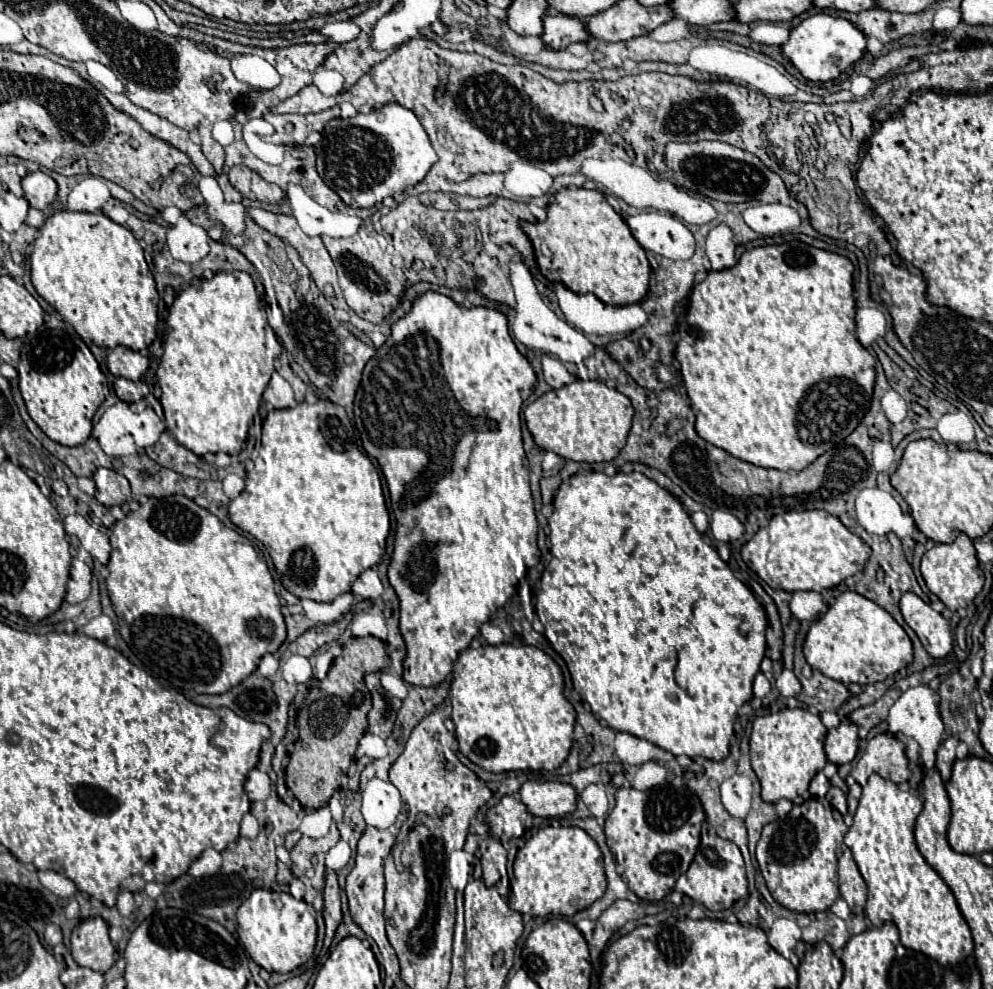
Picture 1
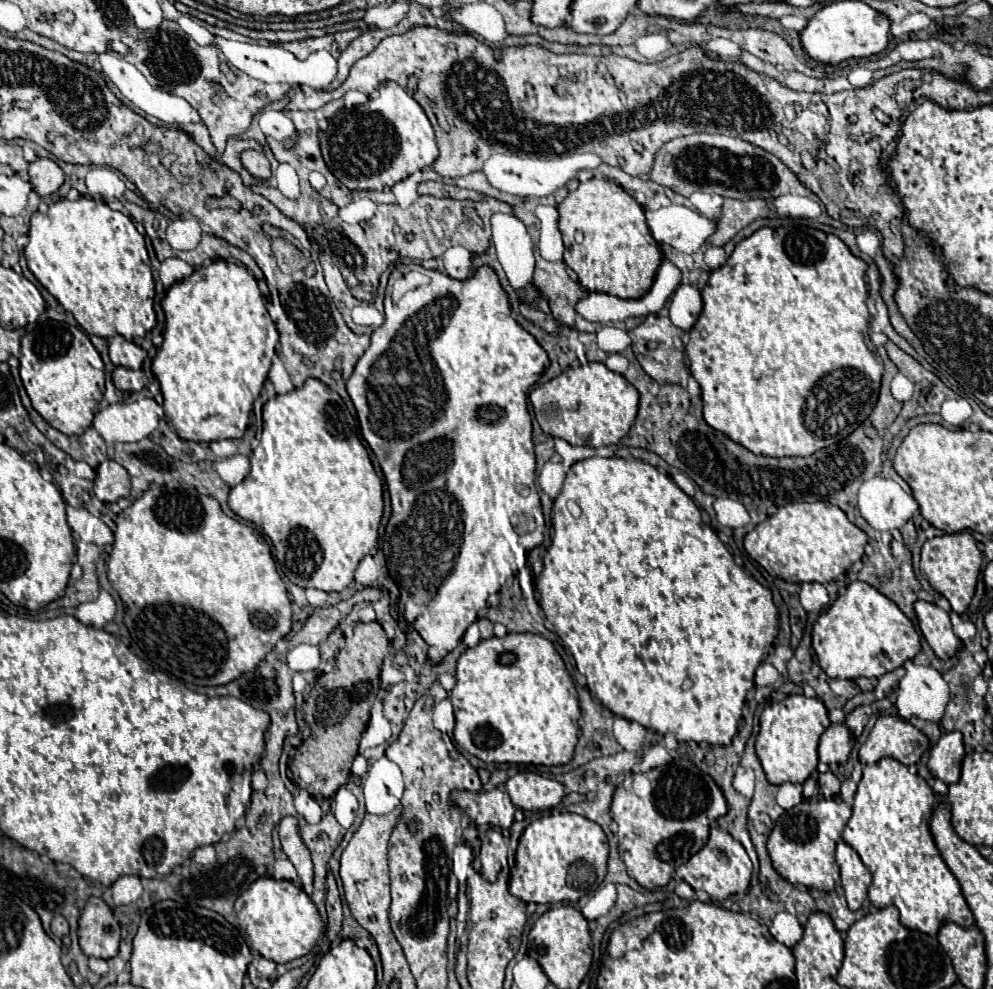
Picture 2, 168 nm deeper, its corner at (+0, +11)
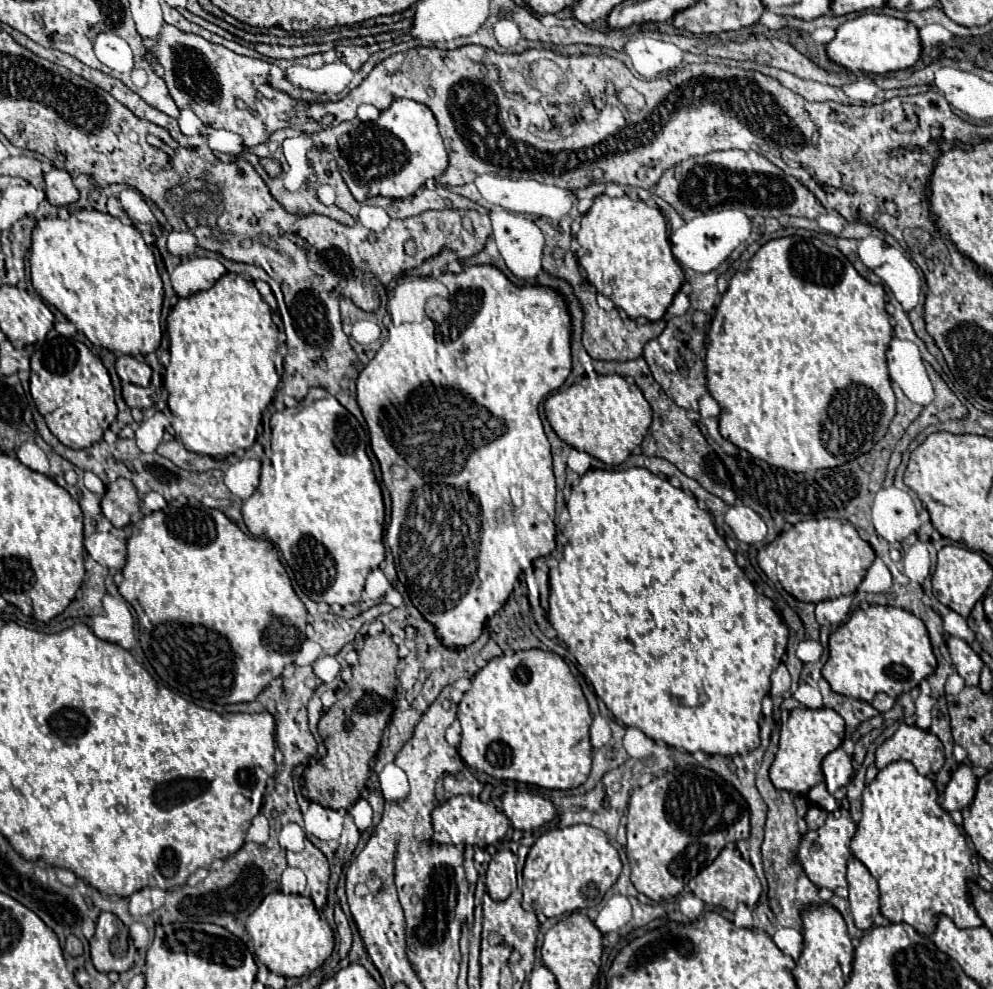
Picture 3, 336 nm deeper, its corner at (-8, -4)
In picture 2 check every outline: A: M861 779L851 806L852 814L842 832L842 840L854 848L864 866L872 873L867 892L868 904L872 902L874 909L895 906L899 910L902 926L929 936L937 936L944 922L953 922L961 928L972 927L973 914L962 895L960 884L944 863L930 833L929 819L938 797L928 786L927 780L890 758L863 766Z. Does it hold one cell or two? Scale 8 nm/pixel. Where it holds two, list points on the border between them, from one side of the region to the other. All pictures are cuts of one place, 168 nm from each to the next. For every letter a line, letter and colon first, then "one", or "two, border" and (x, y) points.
A: one

